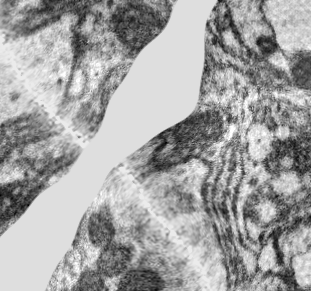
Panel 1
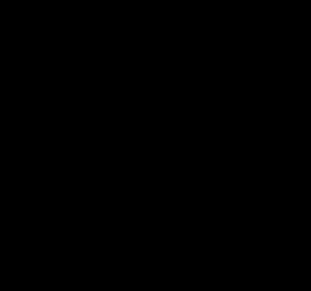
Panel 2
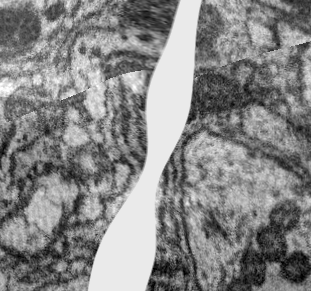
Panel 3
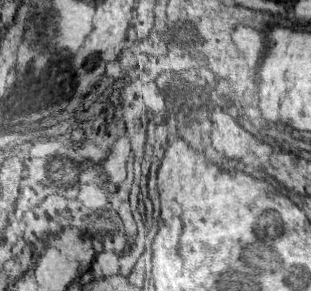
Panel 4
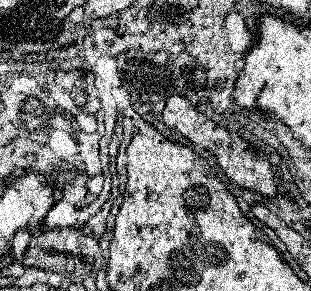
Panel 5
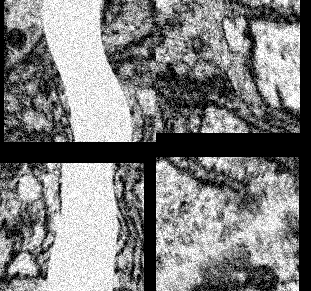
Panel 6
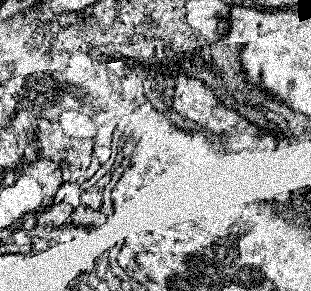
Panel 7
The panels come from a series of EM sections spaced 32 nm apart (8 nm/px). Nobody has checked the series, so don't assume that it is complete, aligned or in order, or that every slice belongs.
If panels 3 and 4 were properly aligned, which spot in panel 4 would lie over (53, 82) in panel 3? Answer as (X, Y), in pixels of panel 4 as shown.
(99, 133)

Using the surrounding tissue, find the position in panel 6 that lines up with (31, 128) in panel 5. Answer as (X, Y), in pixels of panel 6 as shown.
(0, 177)

